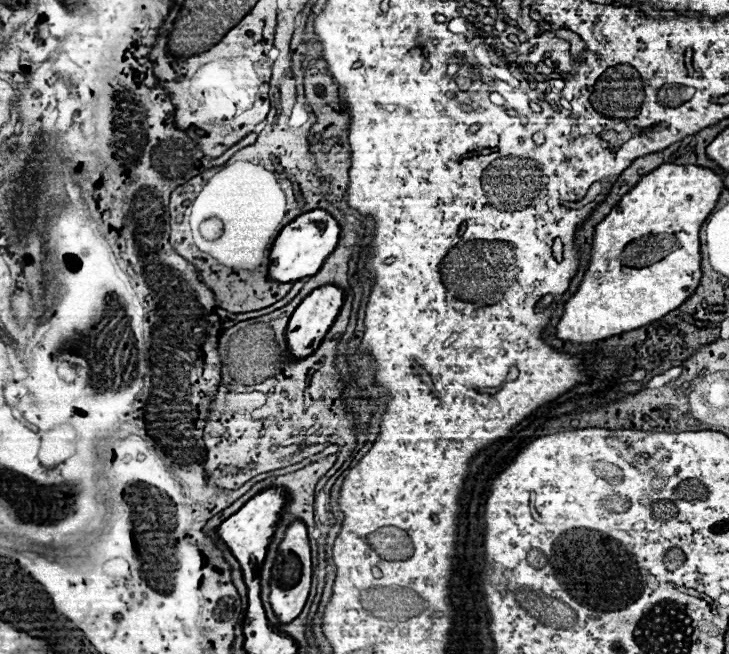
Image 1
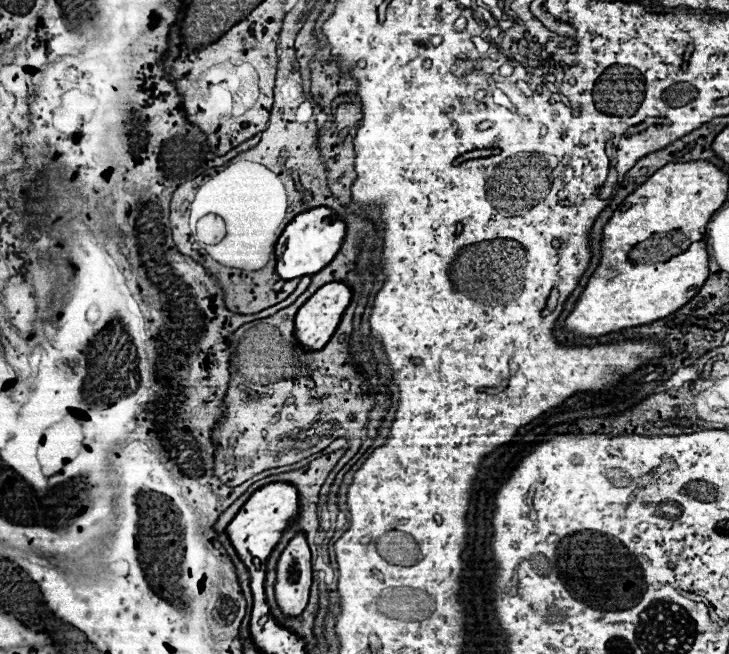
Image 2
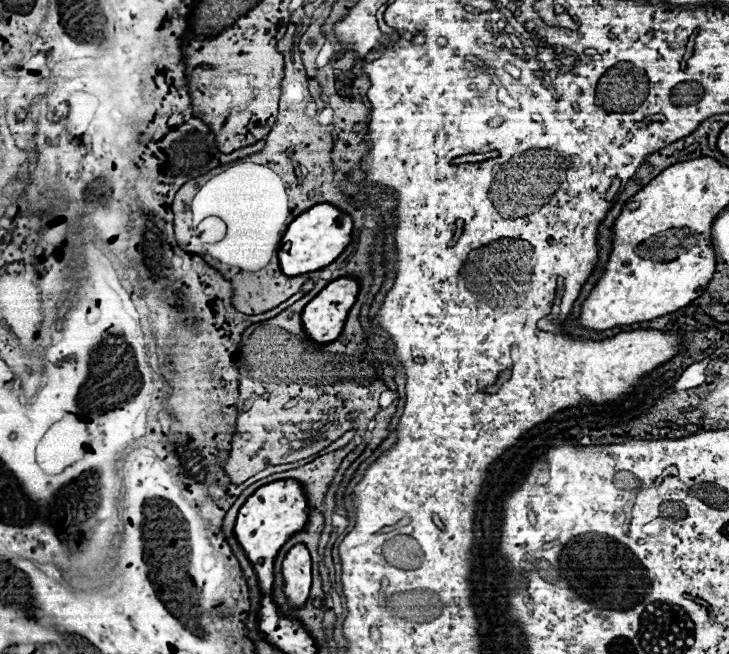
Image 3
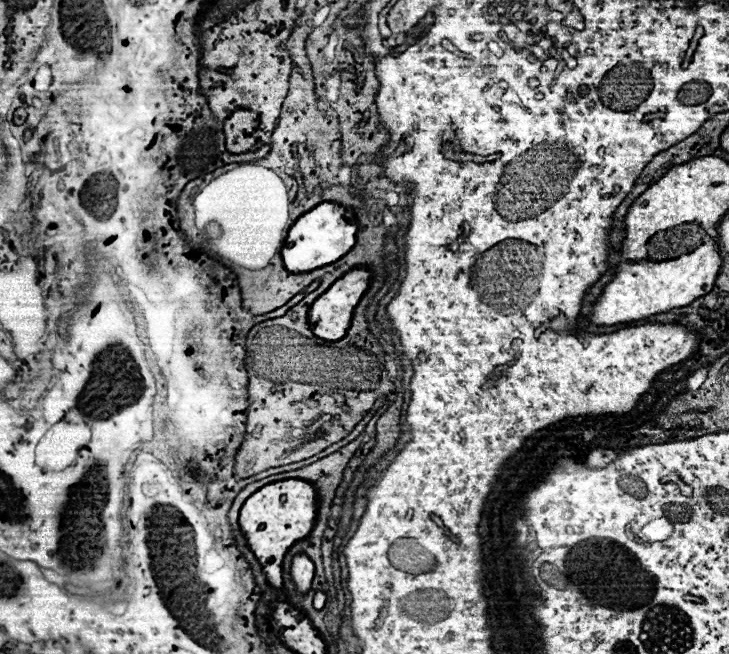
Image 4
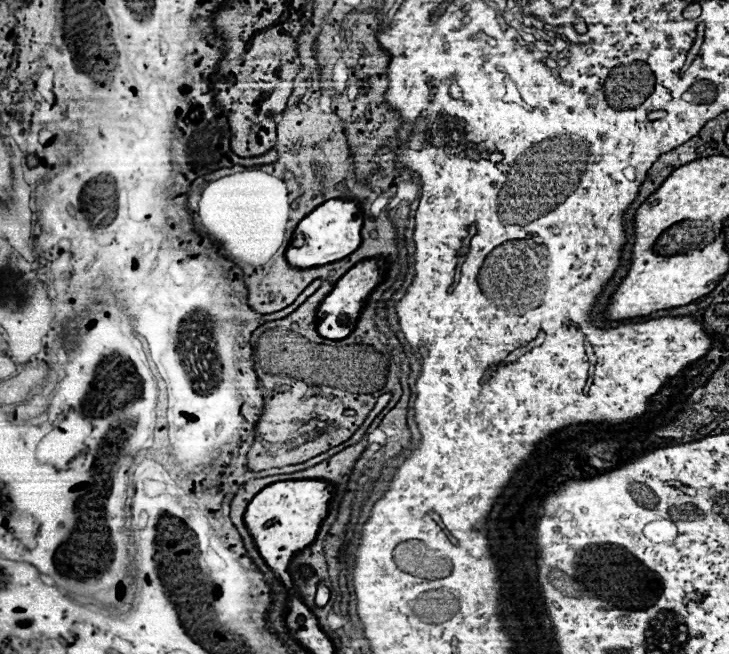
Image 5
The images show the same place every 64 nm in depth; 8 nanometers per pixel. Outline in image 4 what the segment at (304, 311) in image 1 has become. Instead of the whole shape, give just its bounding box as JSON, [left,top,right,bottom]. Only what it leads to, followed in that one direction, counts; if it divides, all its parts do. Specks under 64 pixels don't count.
[310,268,372,342]

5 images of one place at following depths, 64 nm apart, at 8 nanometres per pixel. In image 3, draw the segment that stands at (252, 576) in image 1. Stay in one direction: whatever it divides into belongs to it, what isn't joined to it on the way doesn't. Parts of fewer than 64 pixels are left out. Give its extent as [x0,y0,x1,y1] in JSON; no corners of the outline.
[234,480,310,618]

